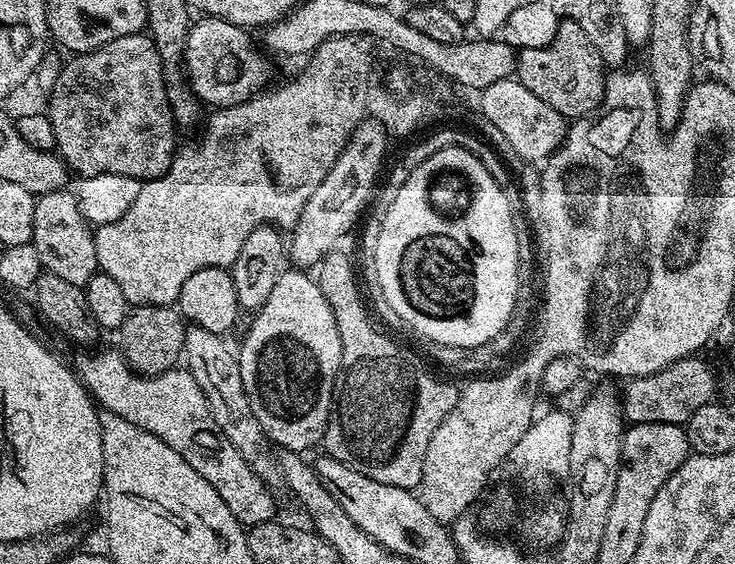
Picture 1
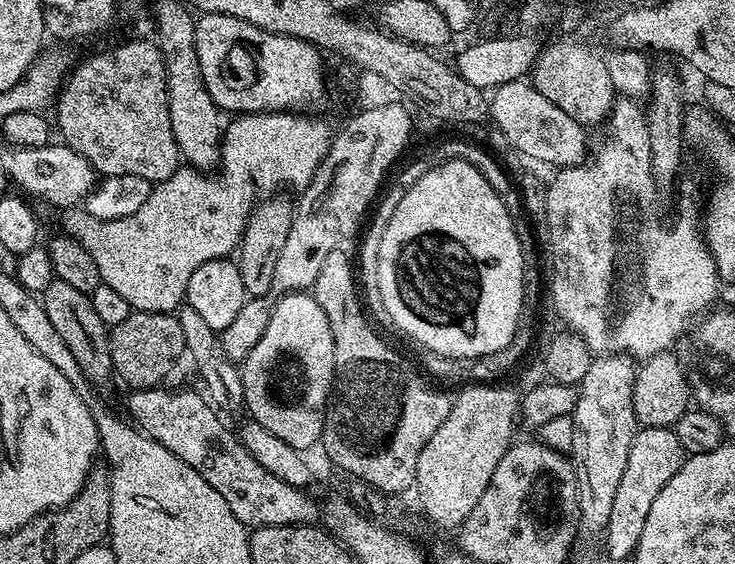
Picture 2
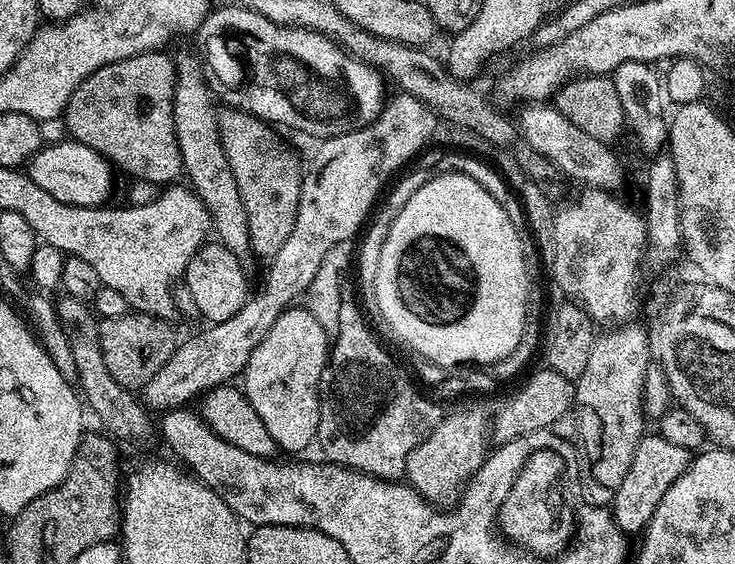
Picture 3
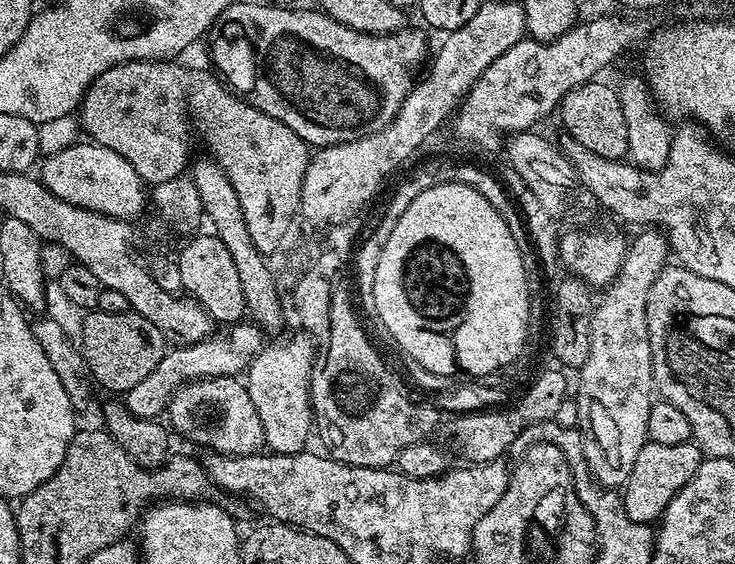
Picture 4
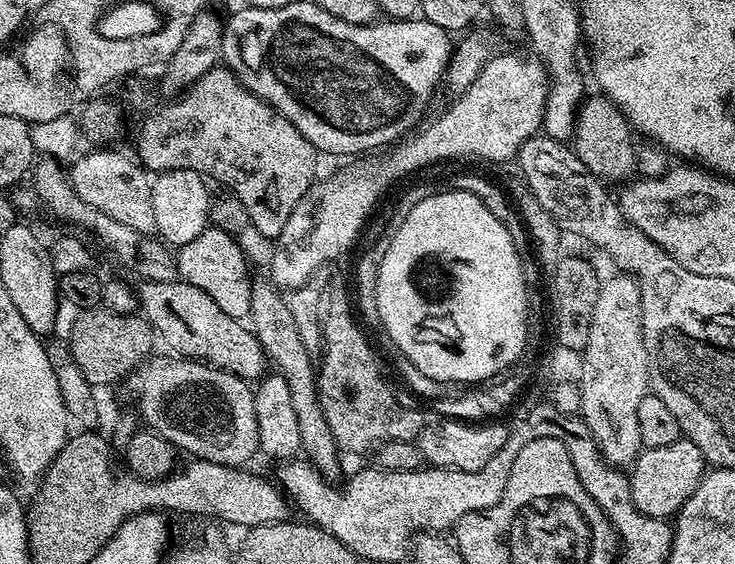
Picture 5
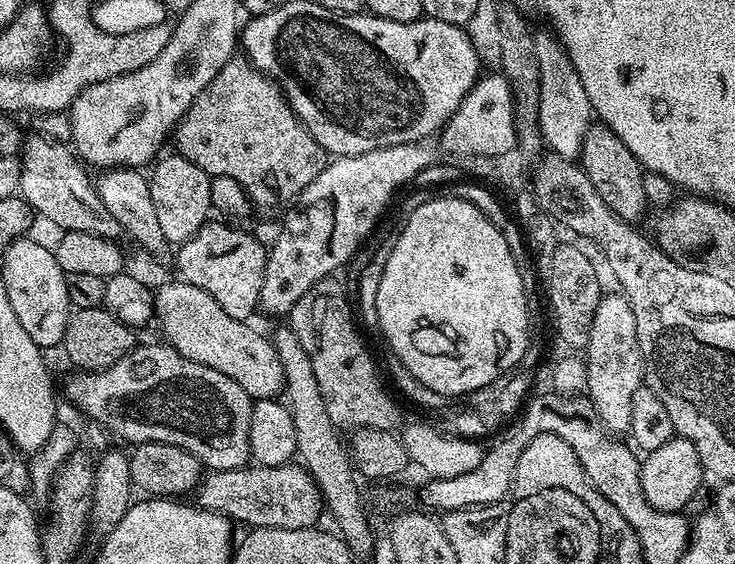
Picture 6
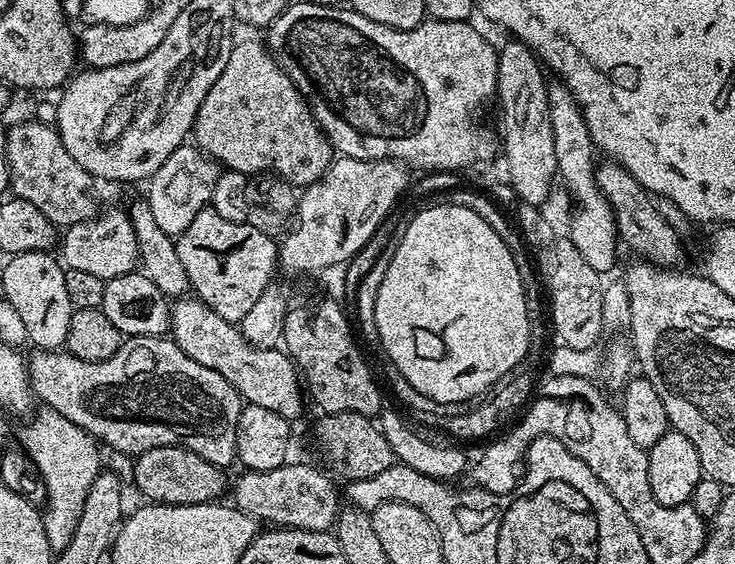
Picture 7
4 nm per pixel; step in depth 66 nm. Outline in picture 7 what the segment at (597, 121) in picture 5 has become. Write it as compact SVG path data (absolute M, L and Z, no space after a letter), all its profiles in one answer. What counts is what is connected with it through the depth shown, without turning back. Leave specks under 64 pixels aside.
M604 162L596 169L596 181L606 198L610 202L612 213L616 219L616 230L621 241L624 240L637 252L637 257L643 258L657 268L672 270L684 256L684 248L680 245L680 236L672 229L672 224L660 213L657 201L651 192L645 190L638 181L625 172L615 162Z

